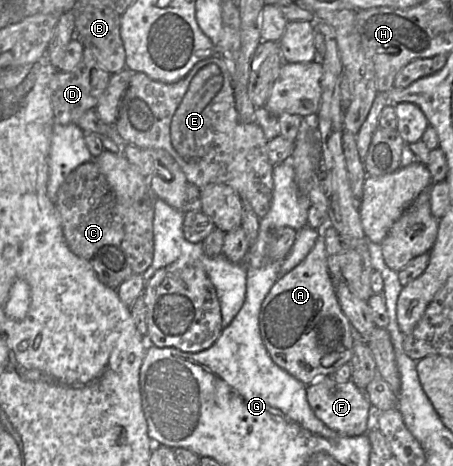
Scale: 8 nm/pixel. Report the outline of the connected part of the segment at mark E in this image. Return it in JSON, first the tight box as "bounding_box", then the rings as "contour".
{"bounding_box":[115,56,274,219],"contour":[[[220,56],[198,62],[187,76],[174,84],[133,72],[115,129],[126,143],[167,151],[181,167],[188,183],[199,188],[209,183],[224,183],[237,191],[260,219],[268,213],[274,168],[268,158],[268,140],[257,123],[244,123],[239,118],[233,83]]]}

